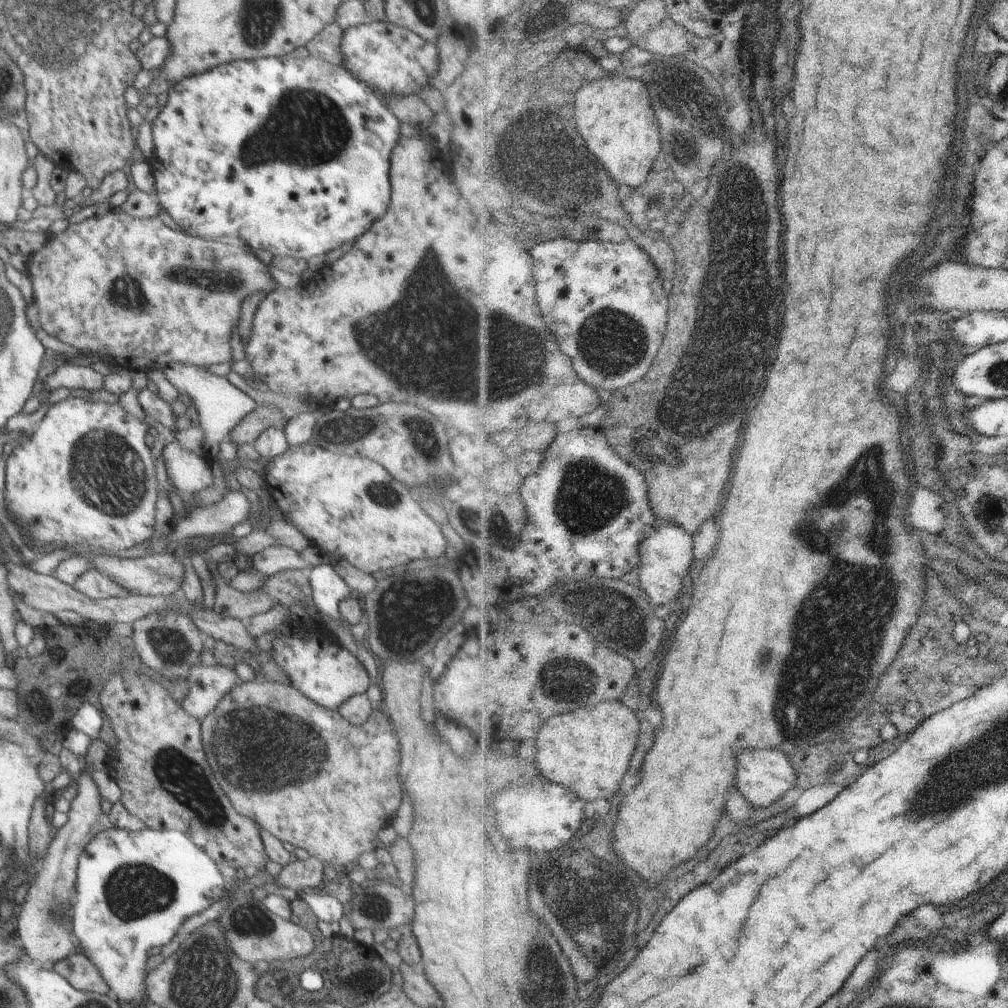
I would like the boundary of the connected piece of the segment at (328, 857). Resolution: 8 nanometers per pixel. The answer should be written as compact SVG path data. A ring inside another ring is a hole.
M255 671L255 677L252 681L244 682L238 680L220 699L214 710L206 716L201 725L201 743L203 744L206 760L216 782L226 793L228 800L230 800L238 814L252 819L258 828L264 830L265 834L274 835L278 840L288 842L288 844L292 844L295 848L302 848L310 856L316 856L323 864L331 865L334 868L336 866L344 866L348 862L356 860L364 852L375 850L379 846L378 831L392 822L392 818L396 816L396 812L400 808L404 791L400 775L400 735L396 732L396 726L394 726L383 708L374 708L364 724L360 726L353 725L344 720L337 710L332 711L320 707L314 701L307 699L296 688L289 687L289 684L286 682L280 682L278 678L268 680L262 672Z

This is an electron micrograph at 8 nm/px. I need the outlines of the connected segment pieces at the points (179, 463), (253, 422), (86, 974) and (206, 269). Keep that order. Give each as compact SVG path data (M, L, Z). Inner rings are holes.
M177 440L163 448L162 458L168 474L168 483L180 495L206 490L214 482L208 456L198 456L180 446Z
M259 405L251 413L248 413L235 428L229 432L229 440L237 447L254 445L259 434L268 427L283 428L287 423L283 411L276 406Z
M79 949L58 962L57 969L66 976L74 988L111 995L106 981L88 960L88 957Z
M118 208L110 209L104 216L92 216L82 222L70 223L68 227L58 234L54 233L43 238L38 252L35 252L26 260L26 273L33 282L33 302L39 308L40 324L44 331L50 336L55 336L58 340L70 344L76 351L97 352L104 361L118 365L122 358L114 356L114 348L120 344L132 344L132 364L129 370L144 371L152 369L164 370L168 364L168 352L152 352L152 344L168 344L174 346L174 352L170 358L190 362L195 365L220 364L231 361L230 334L234 332L234 326L238 325L239 316L242 316L242 302L247 296L257 291L274 290L277 283L270 277L265 265L255 253L239 245L224 245L211 240L200 239L199 236L190 236L180 226L168 226L160 218L151 219L132 218L129 214ZM182 354L190 354L190 358L182 358Z

